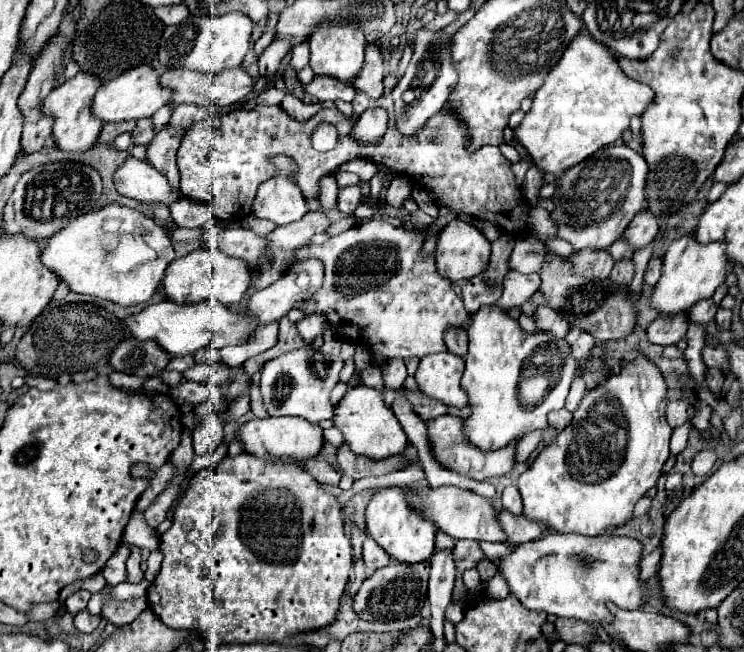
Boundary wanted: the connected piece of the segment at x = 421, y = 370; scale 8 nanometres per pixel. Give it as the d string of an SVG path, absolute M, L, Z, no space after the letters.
M440 352L424 356L414 378L426 396L442 402L444 406L464 408L468 404L468 396L460 386L462 372L464 360L460 356L454 356L452 352Z

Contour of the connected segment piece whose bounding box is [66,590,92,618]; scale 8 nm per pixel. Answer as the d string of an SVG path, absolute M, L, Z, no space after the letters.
M80 590L80 592L74 592L74 594L66 600L66 608L68 608L68 612L72 614L72 618L74 618L80 610L84 610L84 608L86 608L86 604L88 604L90 596L92 596L90 592Z

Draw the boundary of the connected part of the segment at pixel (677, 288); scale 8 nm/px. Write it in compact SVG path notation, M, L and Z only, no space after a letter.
M694 234L680 236L674 240L664 256L662 264L662 276L654 286L654 292L650 296L650 306L662 314L662 316L676 316L680 312L688 312L696 302L712 298L714 290L724 284L726 280L726 244L714 242L714 244L698 244Z

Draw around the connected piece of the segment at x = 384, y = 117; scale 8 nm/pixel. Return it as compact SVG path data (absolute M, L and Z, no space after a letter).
M374 108L364 112L354 122L354 136L362 144L378 144L388 128L388 114L382 108Z

